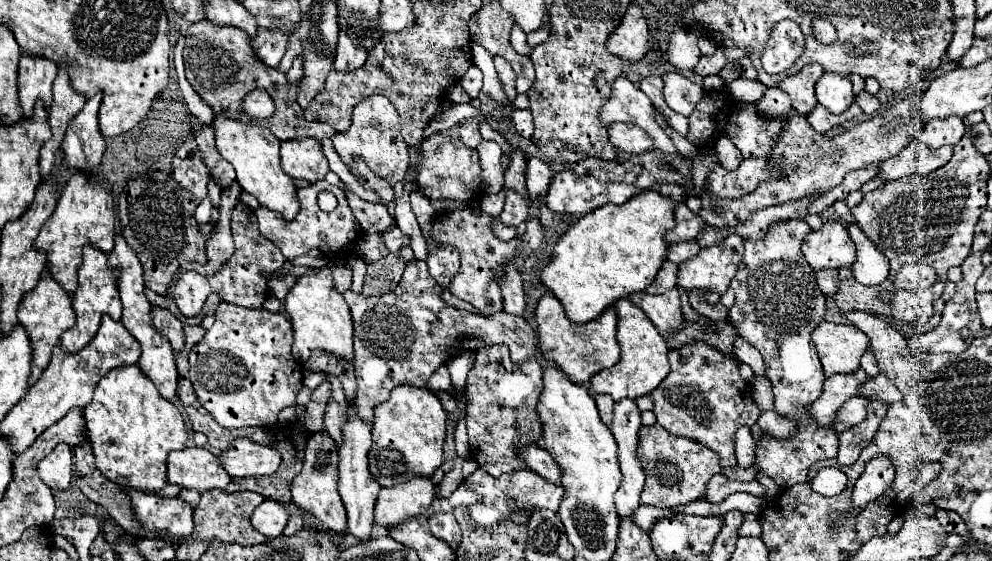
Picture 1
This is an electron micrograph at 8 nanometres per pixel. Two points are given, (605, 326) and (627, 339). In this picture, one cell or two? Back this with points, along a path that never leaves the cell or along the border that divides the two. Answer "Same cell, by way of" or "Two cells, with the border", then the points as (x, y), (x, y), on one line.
Two cells, with the border (587, 384), (596, 373), (609, 369), (620, 360), (621, 351), (620, 345), (616, 341), (617, 315), (614, 306)

